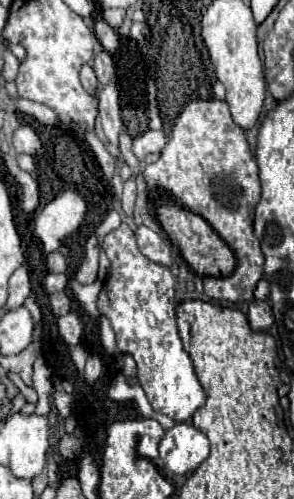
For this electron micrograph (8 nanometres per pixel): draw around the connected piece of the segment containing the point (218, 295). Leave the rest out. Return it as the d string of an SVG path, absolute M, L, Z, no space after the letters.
M189 101L179 113L171 139L159 159L145 167L147 193L167 191L185 209L201 215L219 237L233 249L237 267L229 277L203 277L205 293L211 299L251 301L253 289L263 275L263 253L253 235L253 213L261 199L257 163L249 149L245 131L231 119L227 101Z

